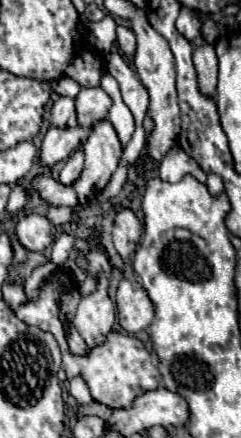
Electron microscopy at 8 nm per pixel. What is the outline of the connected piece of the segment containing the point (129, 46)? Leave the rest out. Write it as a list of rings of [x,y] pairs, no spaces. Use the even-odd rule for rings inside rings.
[[[118,25],[118,47],[128,57],[134,57],[136,53],[136,35],[124,25]]]

